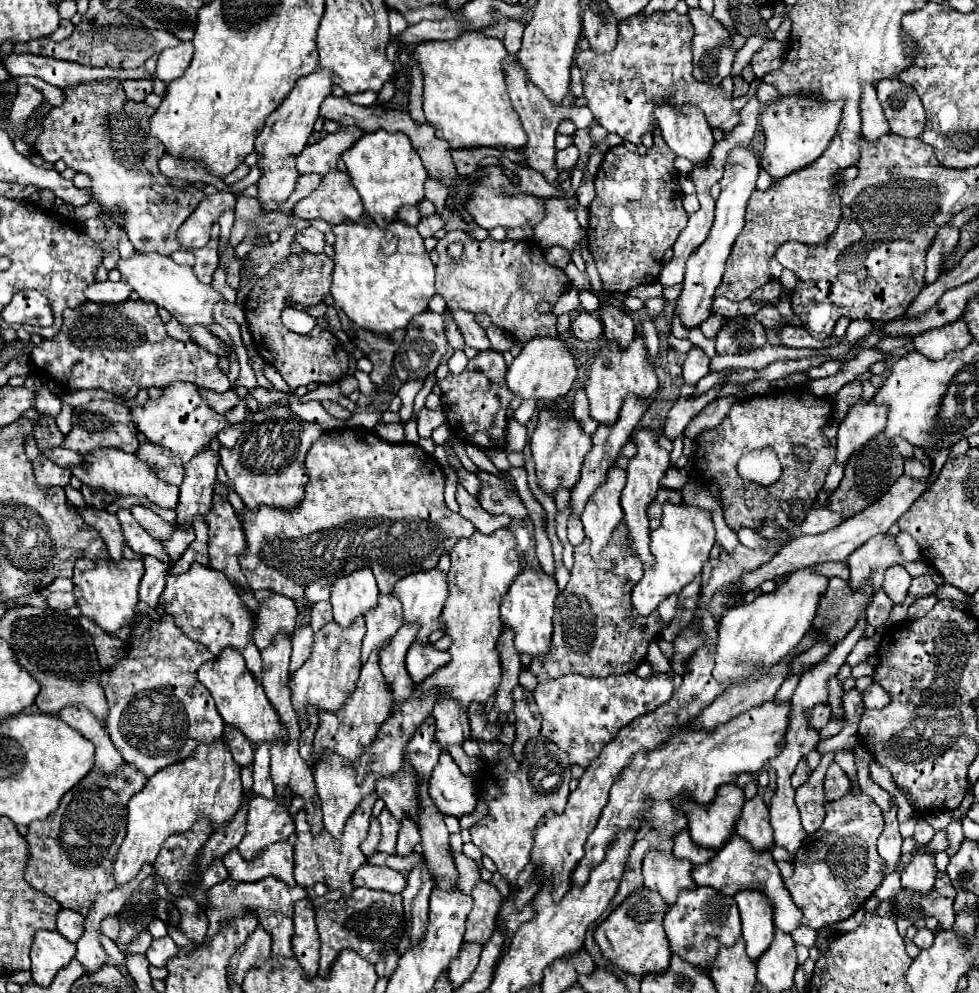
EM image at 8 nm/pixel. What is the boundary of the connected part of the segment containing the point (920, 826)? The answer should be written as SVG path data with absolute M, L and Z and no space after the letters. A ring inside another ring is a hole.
M919 818L919 820L917 820L917 826L915 826L915 840L917 840L917 848L919 848L919 846L923 846L923 844L927 844L927 842L933 838L933 834L935 834L933 826L931 826L925 818Z

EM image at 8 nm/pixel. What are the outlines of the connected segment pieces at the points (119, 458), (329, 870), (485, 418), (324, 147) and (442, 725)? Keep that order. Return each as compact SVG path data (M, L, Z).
M97 450L93 454L85 456L87 466L75 466L71 468L73 476L77 476L83 484L87 484L93 490L105 490L109 494L115 494L117 498L125 498L125 496L137 496L137 498L147 498L151 504L157 504L161 508L177 508L177 500L179 500L179 488L171 486L163 480L159 480L155 476L155 472L141 462L135 454L127 454L123 450Z
M367 796L363 800L363 804L359 806L357 812L353 812L353 816L347 820L343 836L339 840L331 838L331 834L321 832L319 836L313 838L313 834L309 832L307 820L305 820L305 812L299 810L295 814L295 832L297 832L297 844L295 844L295 880L301 888L313 890L315 884L325 884L327 890L339 890L341 898L347 898L355 888L351 884L351 876L353 872L367 862L367 858L361 852L361 842L367 836L367 828L369 828L369 818L371 818L371 808L373 802L377 800L377 796Z
M487 350L479 352L473 360L469 360L467 368L459 376L447 376L439 380L443 390L443 412L447 416L447 424L451 434L457 436L465 444L475 444L479 448L503 448L505 446L505 428L507 428L507 408L513 398L511 390L505 382L505 360L499 352Z
M341 128L341 132L329 134L323 140L309 144L295 156L299 174L327 174L337 166L337 158L351 148L355 140L359 140L363 132L359 128Z
M441 696L433 708L433 716L435 716L435 738L439 744L441 752L449 752L449 746L463 746L469 738L469 720L467 720L467 712L461 710L449 696Z

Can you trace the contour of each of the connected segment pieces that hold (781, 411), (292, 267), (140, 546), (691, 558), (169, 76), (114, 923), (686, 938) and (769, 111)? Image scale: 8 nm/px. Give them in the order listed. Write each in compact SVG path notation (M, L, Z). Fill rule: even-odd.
M787 388L773 390L761 396L753 396L751 400L735 402L723 422L711 430L703 430L695 442L695 468L705 478L717 484L719 498L723 502L723 514L727 526L737 532L739 528L761 530L767 520L775 520L779 512L781 500L795 504L803 502L809 512L817 500L817 492L821 490L827 470L835 460L835 448L829 444L823 434L823 426L827 424L833 412L833 404L829 398L815 396L809 388ZM803 446L811 462L803 462L797 458L795 448ZM771 448L781 462L781 478L771 486L761 486L749 480L743 480L737 472L737 464L745 454Z
M291 254L267 276L263 276L247 296L245 316L249 332L253 336L253 346L267 364L279 370L291 390L297 390L299 386L307 386L311 382L335 384L349 368L349 356L331 332L315 326L309 334L295 334L281 324L281 310L289 304L309 306L323 300L321 292L329 292L331 288L331 272L333 260L327 254Z
M119 510L117 512L117 518L119 518L119 524L123 528L123 534L125 534L125 540L129 544L129 548L133 548L135 552L139 554L149 554L149 556L155 556L157 560L163 560L165 564L171 562L169 554L165 552L163 544L155 538L151 538L141 526L139 522L131 516L129 510Z
M667 504L663 508L661 526L651 530L651 554L655 556L655 566L647 566L643 578L633 588L631 604L633 616L647 616L657 606L669 598L671 594L679 594L681 588L691 584L701 570L703 564L709 560L709 552L715 544L715 528L711 522L711 514L703 508L689 506L689 504Z
M181 42L175 48L163 50L159 54L159 60L157 60L155 78L169 84L171 80L179 78L187 70L191 58L193 58L193 44L191 42Z
M107 918L107 920L103 920L101 932L103 932L107 938L117 940L117 938L119 938L119 920L117 920L117 918Z
M709 886L685 890L679 894L675 906L671 906L663 918L663 928L669 940L671 954L681 956L691 966L709 974L711 962L719 954L719 948L729 948L741 936L739 910L733 898L715 892Z
M783 96L779 102L767 104L761 114L761 126L765 132L765 150L761 154L761 166L769 172L769 176L777 182L787 174L793 174L813 160L817 160L827 144L837 132L837 124L841 120L841 102L821 104L813 98L797 98Z

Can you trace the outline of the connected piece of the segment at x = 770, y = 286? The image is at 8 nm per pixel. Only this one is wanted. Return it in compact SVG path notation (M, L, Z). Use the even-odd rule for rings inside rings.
M767 282L763 288L755 290L751 298L755 298L755 300L769 300L769 298L779 298L783 292L785 292L785 294L791 294L791 292L785 290L779 282Z

